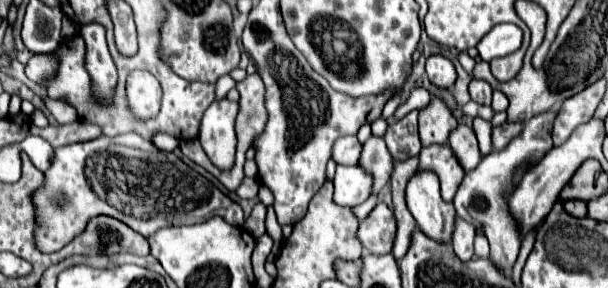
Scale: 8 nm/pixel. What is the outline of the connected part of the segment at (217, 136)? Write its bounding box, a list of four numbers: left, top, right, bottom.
[198,100,239,170]

